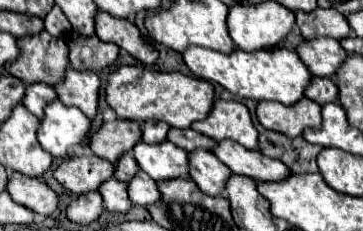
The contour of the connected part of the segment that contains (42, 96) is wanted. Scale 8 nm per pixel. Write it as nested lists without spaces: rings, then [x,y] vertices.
[[[32,83],[32,85],[26,85],[26,93],[24,93],[24,107],[34,113],[36,117],[42,117],[44,115],[44,107],[56,99],[56,93],[50,85],[46,83]]]

